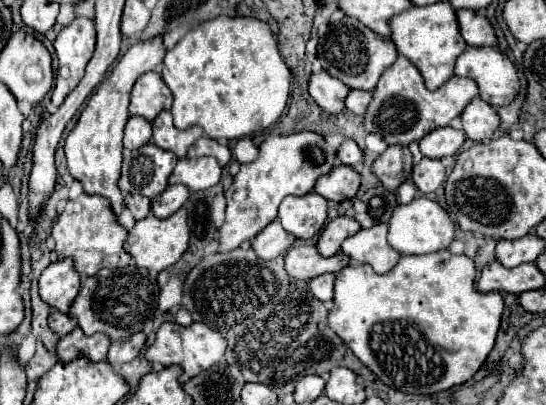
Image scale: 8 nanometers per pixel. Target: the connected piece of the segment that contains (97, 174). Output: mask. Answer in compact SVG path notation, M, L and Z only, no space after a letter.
M162 38L144 40L134 44L112 68L112 72L102 80L102 84L96 88L96 92L90 96L86 108L82 110L74 130L68 134L64 152L68 158L68 172L72 178L80 180L84 186L86 194L98 194L110 200L110 208L116 216L120 216L124 198L118 188L118 178L122 170L122 130L130 118L128 114L128 102L130 102L130 92L136 82L144 72L154 70L156 64L164 60L164 46Z

